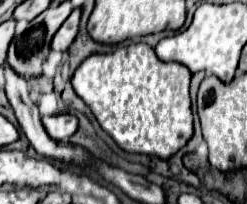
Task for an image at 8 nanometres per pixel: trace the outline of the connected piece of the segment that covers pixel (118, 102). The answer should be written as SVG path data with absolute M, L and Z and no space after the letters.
M138 42L122 46L114 52L88 56L72 76L76 94L90 106L100 126L116 140L116 144L134 154L148 154L158 158L174 156L190 138L194 130L194 114L190 104L190 70L184 64L158 60L152 46Z

